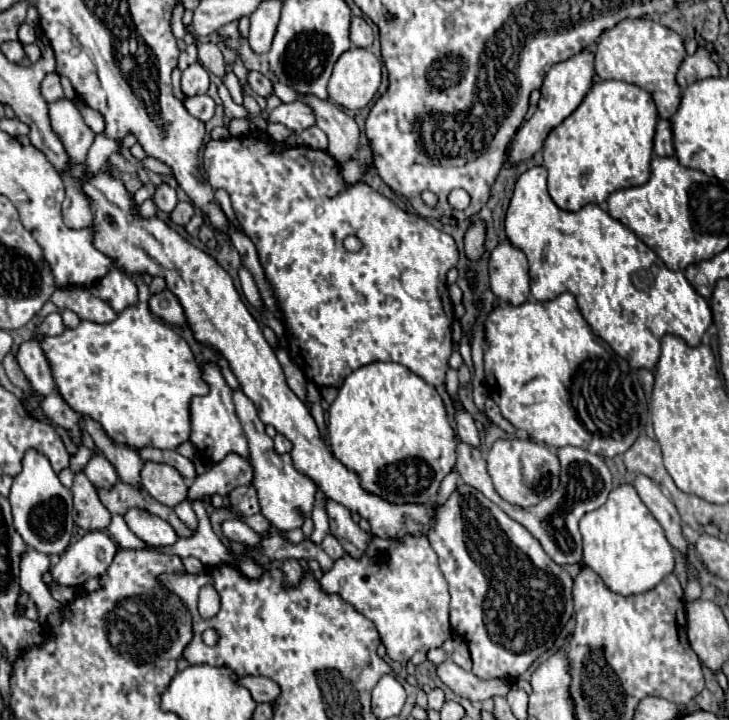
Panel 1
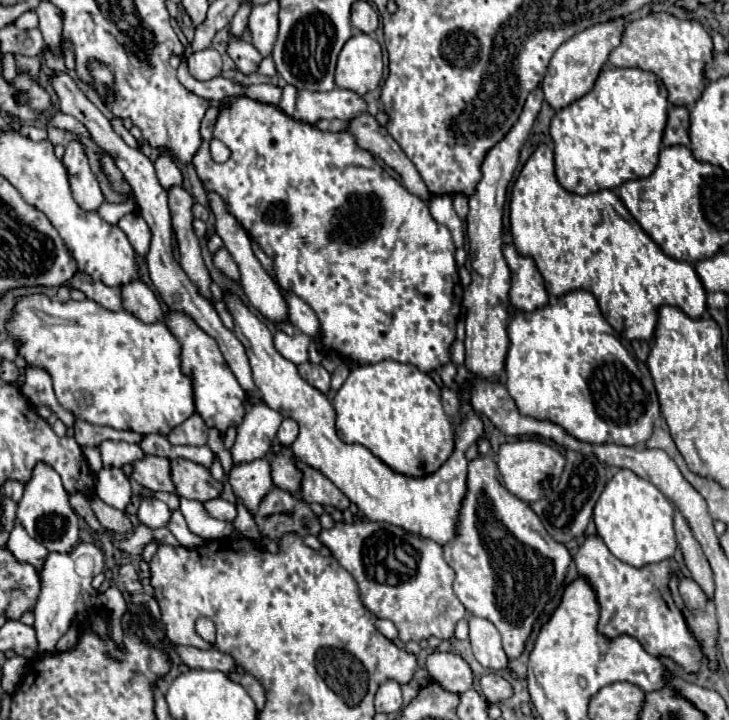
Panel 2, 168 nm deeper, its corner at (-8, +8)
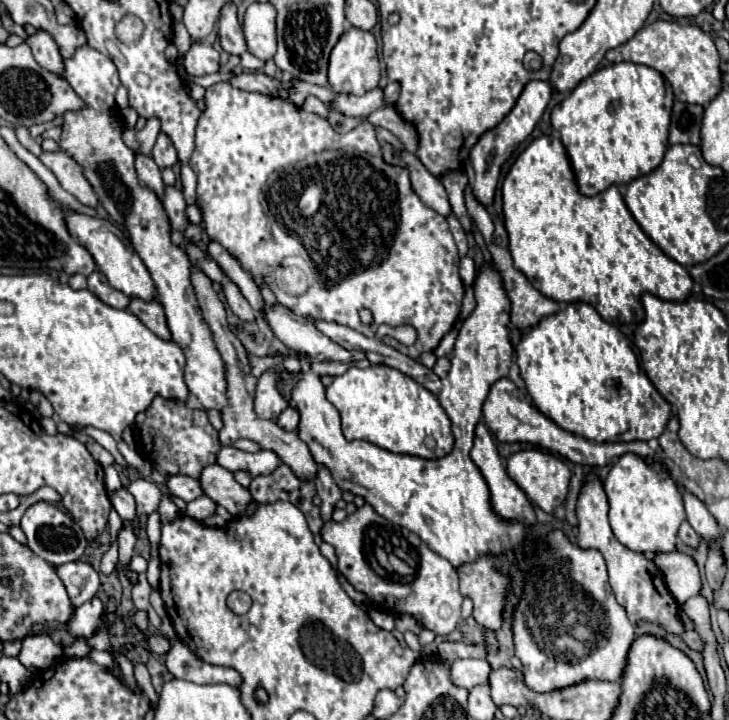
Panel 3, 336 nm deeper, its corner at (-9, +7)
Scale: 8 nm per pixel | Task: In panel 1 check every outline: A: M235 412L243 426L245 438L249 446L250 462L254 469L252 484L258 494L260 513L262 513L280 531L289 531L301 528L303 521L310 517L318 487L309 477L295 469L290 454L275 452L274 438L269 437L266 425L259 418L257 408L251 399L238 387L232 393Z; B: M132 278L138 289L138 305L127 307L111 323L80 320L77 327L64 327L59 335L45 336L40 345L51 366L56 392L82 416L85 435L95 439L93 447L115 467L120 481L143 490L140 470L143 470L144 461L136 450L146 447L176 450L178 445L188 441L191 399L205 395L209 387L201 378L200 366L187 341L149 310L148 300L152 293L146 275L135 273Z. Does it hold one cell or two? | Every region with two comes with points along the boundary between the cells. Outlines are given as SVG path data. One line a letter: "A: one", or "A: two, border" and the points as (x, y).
A: one
B: two, border (82, 417), (88, 416), (92, 418), (115, 442), (126, 444), (135, 450)

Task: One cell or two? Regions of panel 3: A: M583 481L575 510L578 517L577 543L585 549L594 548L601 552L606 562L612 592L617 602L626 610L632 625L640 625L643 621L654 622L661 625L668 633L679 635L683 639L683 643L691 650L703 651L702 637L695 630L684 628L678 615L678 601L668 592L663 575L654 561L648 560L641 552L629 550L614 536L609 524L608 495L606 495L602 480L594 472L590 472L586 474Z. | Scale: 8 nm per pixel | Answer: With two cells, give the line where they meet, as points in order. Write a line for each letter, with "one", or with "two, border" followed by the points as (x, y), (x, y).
A: one

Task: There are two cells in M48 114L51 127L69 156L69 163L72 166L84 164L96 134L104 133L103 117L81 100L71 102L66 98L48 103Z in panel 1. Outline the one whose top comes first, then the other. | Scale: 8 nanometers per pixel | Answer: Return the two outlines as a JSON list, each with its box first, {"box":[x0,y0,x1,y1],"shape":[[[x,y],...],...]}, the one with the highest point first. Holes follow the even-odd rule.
[{"box":[48,98,96,166],"shape":[[[63,98],[48,103],[48,114],[51,127],[69,156],[69,163],[72,166],[84,164],[96,134],[83,121],[77,106]]]},{"box":[74,99,105,134],"shape":[[[79,99],[75,100],[74,105],[77,106],[79,113],[81,113],[83,121],[85,121],[86,125],[94,131],[95,134],[104,133],[105,122],[99,112],[95,111],[95,109],[91,109],[88,105],[82,104]]]}]

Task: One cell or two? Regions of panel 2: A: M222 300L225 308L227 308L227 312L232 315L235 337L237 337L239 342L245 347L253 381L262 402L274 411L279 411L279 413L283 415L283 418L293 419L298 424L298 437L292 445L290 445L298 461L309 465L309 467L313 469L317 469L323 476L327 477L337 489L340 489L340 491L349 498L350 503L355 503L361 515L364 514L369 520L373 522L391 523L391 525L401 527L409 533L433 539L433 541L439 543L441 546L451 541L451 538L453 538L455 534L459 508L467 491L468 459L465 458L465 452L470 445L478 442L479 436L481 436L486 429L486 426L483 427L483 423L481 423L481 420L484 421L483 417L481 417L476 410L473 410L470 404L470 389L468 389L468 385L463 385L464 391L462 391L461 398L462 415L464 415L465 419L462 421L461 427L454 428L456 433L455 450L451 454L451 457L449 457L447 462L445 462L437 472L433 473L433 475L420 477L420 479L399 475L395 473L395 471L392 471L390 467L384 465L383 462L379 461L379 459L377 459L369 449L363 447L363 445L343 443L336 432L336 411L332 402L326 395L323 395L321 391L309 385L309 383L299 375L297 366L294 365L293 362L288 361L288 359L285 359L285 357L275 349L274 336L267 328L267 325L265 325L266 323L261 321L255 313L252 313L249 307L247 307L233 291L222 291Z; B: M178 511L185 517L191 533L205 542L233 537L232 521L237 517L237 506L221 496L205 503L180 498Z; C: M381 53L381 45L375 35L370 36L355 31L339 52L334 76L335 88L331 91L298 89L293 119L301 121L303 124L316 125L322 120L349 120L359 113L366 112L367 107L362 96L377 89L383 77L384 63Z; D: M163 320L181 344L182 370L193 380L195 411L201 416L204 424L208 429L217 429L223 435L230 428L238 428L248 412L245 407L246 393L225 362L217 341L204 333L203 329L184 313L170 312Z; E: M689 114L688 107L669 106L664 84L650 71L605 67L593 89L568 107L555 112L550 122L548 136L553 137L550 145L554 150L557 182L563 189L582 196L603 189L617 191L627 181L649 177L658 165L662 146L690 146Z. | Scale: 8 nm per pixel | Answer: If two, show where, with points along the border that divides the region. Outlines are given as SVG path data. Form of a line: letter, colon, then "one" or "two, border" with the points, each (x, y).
A: one
B: two, border (203, 503), (204, 508), (212, 516), (231, 522)
C: two, border (335, 86), (353, 90), (361, 96)
D: one
E: two, border (669, 106), (661, 137), (662, 145)

